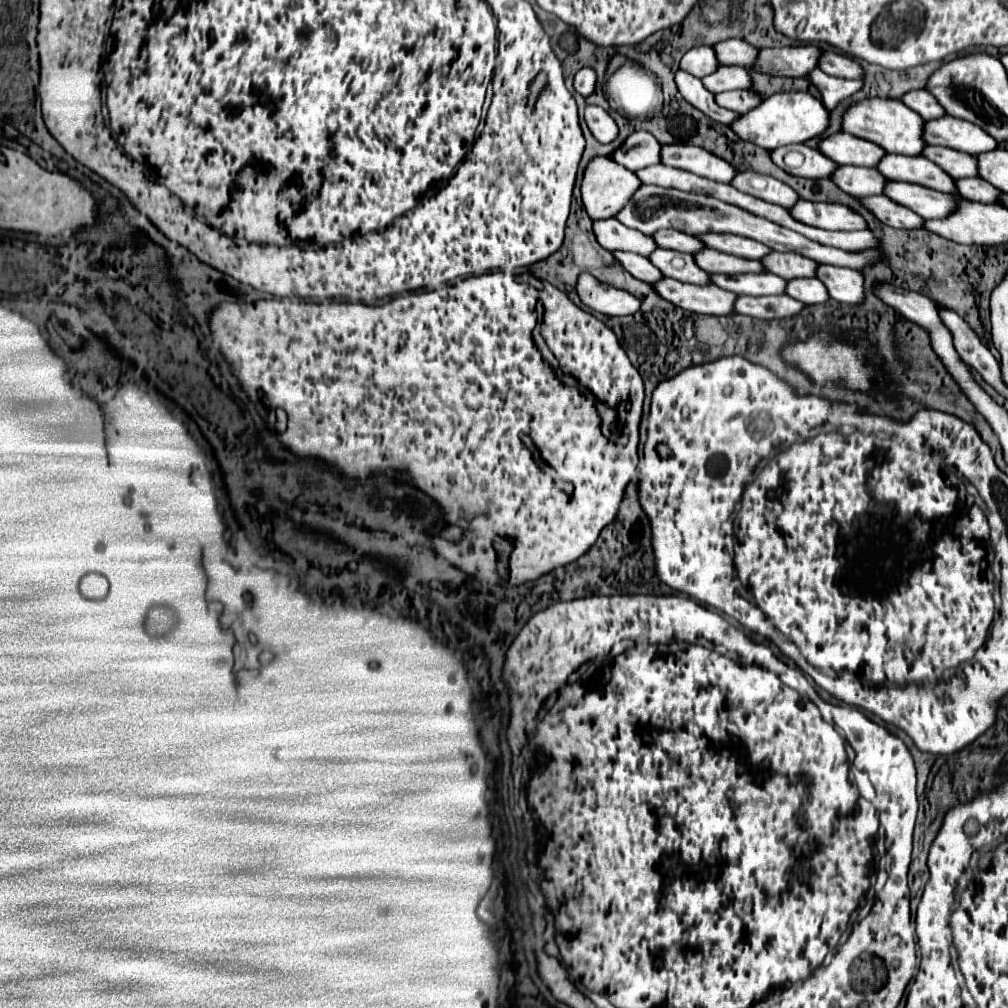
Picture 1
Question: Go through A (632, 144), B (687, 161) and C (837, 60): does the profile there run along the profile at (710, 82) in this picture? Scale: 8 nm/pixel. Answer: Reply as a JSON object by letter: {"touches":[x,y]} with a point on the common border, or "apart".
{"A":"apart","B":"apart","C":"apart"}

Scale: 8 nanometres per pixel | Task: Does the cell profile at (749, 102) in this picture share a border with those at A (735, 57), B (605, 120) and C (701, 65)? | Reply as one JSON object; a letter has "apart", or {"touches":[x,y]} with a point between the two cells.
{"A":"apart","B":"apart","C":"apart"}

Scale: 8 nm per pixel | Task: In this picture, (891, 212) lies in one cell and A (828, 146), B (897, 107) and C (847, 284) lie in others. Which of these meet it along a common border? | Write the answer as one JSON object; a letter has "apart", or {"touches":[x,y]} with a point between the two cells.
{"A":"apart","B":"apart","C":"apart"}

